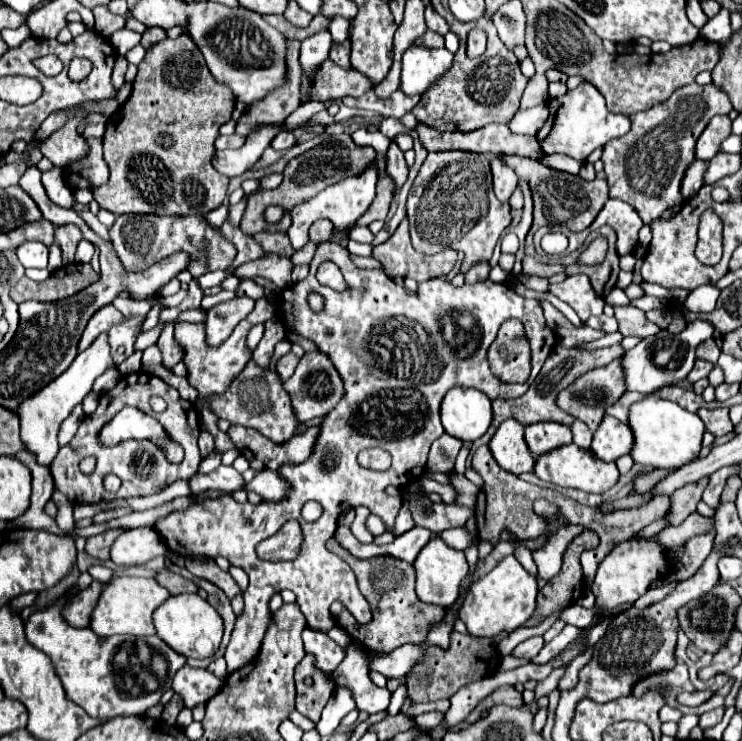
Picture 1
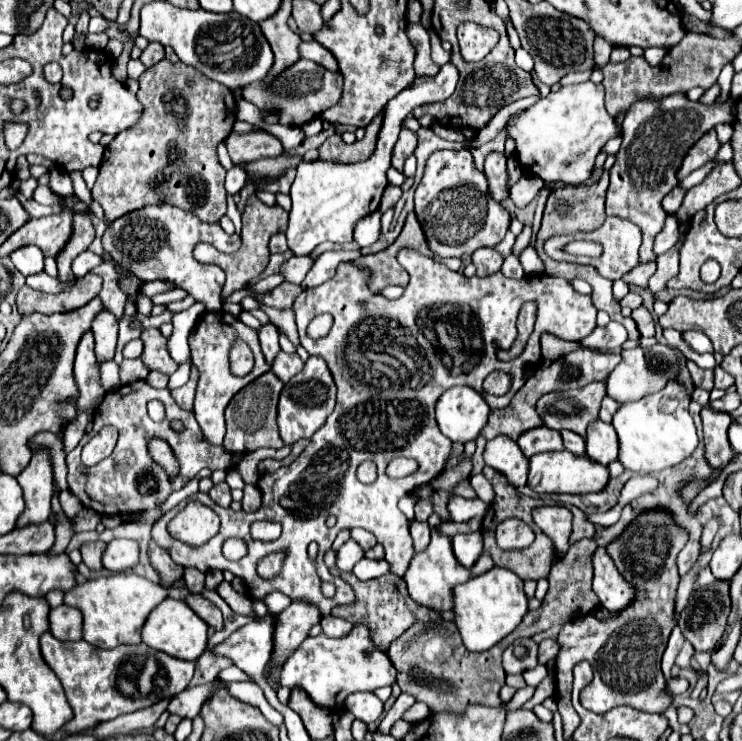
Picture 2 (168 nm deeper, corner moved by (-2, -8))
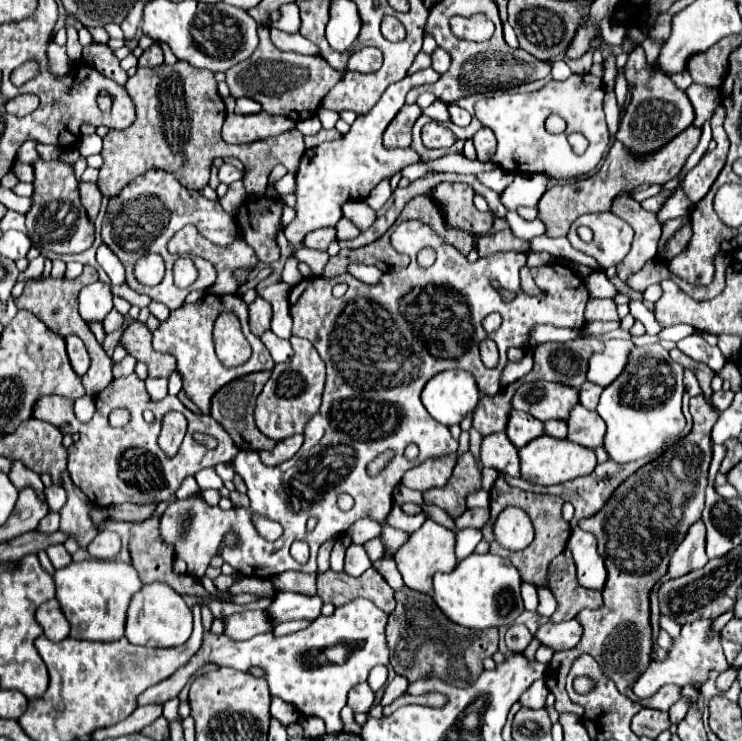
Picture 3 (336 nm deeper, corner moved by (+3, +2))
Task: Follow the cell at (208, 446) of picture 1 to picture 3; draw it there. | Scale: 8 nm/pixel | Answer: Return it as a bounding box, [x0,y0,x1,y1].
[87,532,121,560]

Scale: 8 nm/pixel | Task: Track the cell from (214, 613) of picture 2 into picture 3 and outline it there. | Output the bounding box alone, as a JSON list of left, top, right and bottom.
[221,610,271,640]

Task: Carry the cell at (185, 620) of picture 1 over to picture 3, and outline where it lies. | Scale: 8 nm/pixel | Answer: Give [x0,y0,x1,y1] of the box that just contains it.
[125,582,193,648]

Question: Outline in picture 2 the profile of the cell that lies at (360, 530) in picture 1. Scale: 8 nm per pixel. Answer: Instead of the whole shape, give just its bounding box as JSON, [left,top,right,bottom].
[336,538,364,572]

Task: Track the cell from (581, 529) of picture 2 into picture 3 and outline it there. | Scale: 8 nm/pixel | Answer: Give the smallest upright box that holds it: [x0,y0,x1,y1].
[481,474,571,586]

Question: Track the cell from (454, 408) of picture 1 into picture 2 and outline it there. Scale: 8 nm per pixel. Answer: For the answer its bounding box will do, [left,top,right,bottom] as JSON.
[436,386,490,442]

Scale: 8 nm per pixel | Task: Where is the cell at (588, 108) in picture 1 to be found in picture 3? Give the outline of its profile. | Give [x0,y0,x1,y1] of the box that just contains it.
[475,72,609,180]

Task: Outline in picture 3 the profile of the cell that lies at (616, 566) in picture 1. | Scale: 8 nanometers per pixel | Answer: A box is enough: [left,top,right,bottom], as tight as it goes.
[567,528,607,592]

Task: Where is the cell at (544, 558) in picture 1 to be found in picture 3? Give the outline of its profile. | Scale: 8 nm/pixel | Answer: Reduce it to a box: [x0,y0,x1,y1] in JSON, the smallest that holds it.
[537,586,557,616]

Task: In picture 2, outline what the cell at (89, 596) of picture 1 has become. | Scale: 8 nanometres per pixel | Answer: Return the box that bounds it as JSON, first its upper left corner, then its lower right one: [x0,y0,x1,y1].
[50,604,82,642]

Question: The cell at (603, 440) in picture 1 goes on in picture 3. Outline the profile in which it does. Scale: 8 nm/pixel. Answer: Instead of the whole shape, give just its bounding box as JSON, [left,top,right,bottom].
[567,404,607,448]

